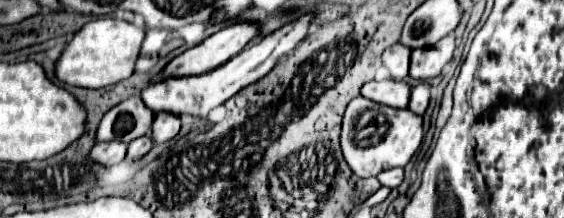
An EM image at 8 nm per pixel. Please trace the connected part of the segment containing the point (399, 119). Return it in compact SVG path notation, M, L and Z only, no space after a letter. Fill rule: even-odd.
M356 96L342 120L342 132L340 132L340 148L344 154L344 160L348 162L350 170L360 178L372 178L378 176L382 170L406 166L412 158L412 154L422 144L422 116L412 114L410 110L396 110L390 106L376 104L364 96Z

